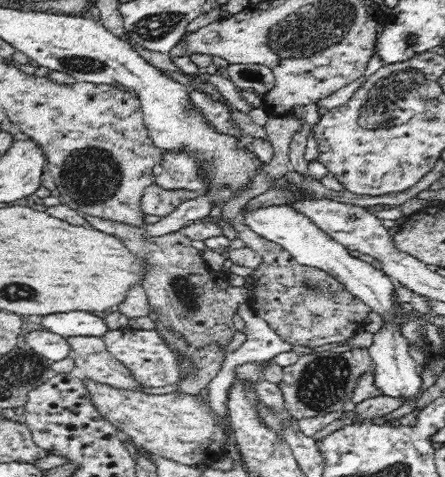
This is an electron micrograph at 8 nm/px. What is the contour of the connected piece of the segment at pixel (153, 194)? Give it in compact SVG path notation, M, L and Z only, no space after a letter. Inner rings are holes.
M154 183L144 191L140 210L143 215L165 217L172 214L182 203L200 195L201 192L193 190L165 190Z

